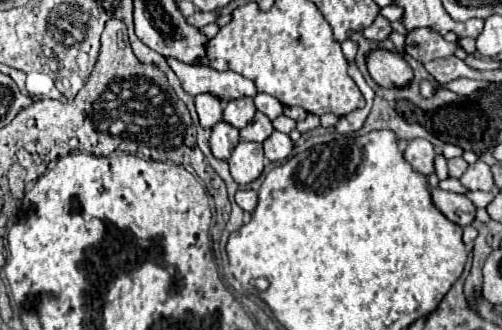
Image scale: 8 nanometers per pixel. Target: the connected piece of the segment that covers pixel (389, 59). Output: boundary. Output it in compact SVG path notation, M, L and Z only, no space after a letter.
M372 49L366 55L370 77L380 87L404 87L412 81L412 67L398 53L386 49Z

